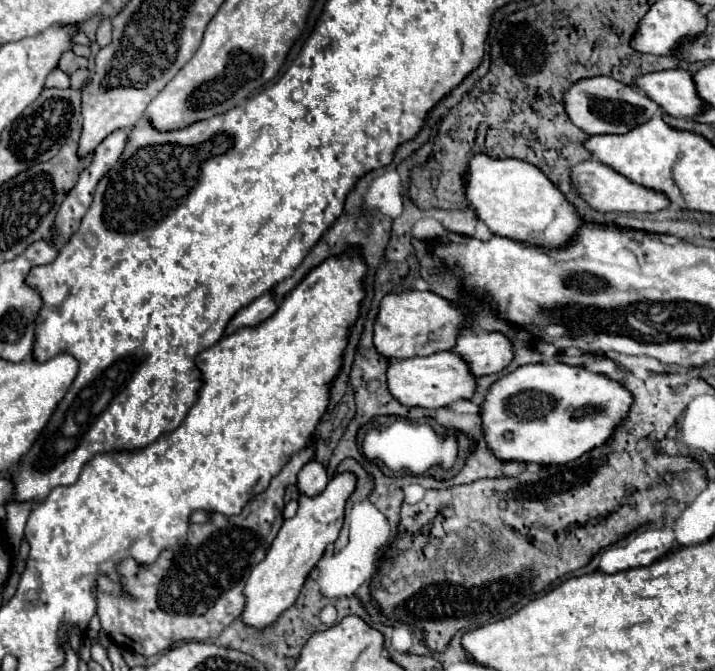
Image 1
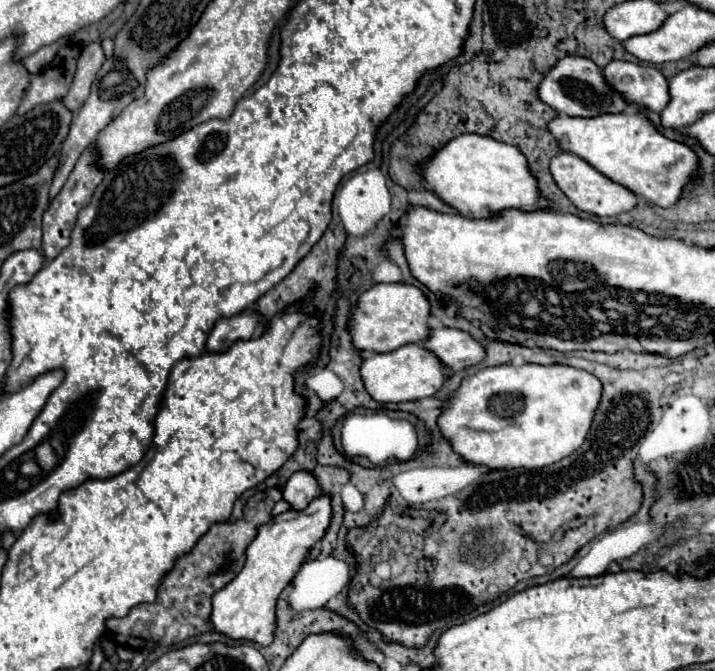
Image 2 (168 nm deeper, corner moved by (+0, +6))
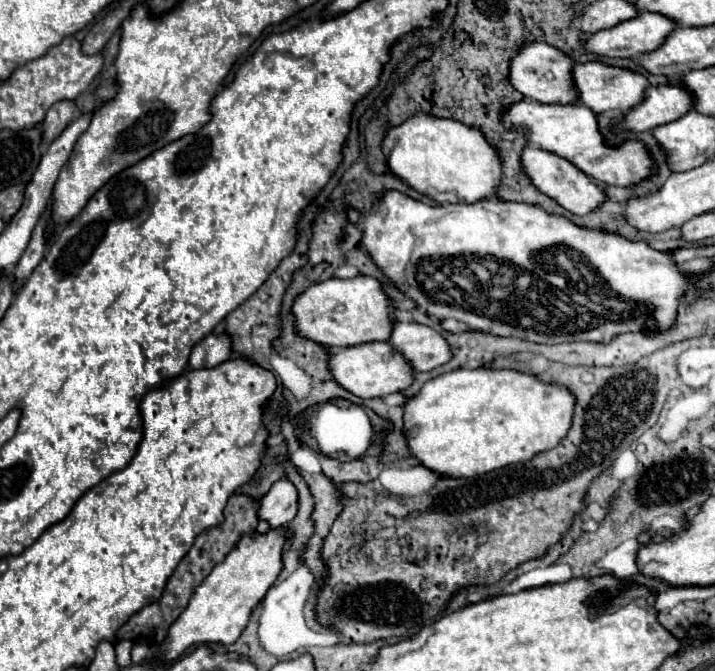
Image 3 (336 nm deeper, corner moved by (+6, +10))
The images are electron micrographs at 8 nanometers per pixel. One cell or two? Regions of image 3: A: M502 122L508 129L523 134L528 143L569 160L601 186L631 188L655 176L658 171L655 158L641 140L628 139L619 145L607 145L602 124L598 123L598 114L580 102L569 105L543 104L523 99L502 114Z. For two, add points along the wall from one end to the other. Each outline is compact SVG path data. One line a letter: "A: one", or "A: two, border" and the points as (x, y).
A: one

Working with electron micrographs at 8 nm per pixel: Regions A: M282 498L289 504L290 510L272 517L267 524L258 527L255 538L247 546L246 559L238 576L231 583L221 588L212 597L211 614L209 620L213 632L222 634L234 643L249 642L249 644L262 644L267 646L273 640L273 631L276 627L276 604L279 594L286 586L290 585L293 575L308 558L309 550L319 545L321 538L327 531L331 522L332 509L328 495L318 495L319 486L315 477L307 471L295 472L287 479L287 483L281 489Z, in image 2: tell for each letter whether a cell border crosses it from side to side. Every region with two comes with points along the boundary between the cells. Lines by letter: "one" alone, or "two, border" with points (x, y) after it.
A: two, border (318, 496), (298, 511), (290, 509)

